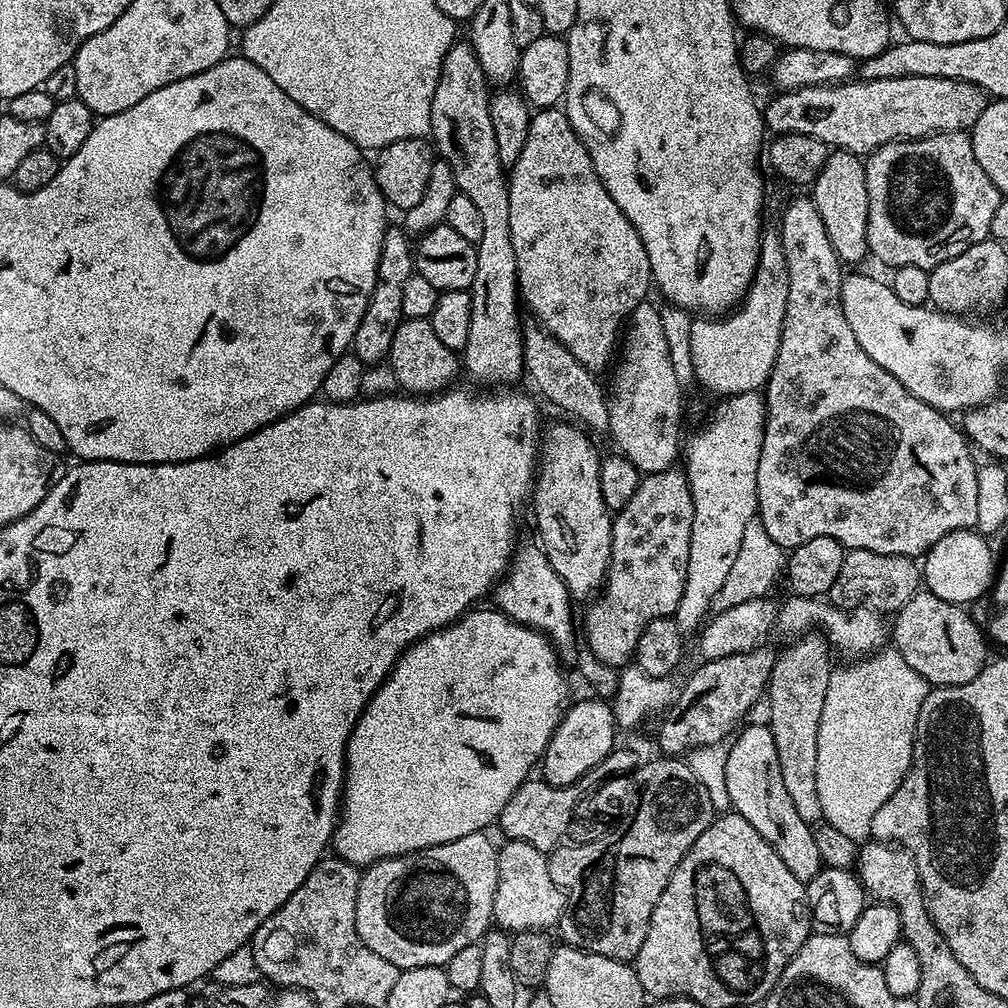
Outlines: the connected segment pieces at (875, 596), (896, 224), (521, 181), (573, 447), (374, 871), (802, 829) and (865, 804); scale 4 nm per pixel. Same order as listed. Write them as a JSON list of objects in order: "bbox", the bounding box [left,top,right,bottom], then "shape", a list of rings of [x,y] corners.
[{"bbox":[827,548,922,614],"shape":[[[853,548],[845,551],[842,570],[827,599],[836,608],[870,608],[881,614],[895,614],[922,588],[922,568],[913,557],[874,554],[874,550]]]},{"bbox":[864,131,1002,270],"shape":[[[967,131],[935,132],[932,136],[919,136],[916,140],[892,140],[870,153],[864,160],[864,169],[870,198],[868,250],[882,263],[889,264],[889,269],[913,264],[931,270],[962,254],[972,243],[989,239],[991,223],[1002,197],[994,182],[990,182],[986,170],[978,166],[972,137]]]},{"bbox":[507,107,653,374],"shape":[[[563,107],[541,108],[531,117],[529,137],[507,181],[510,238],[514,246],[519,295],[523,303],[525,300],[532,307],[531,315],[547,335],[568,348],[582,366],[600,374],[608,363],[613,363],[622,329],[632,311],[645,303],[648,284],[650,288],[653,283],[650,258],[642,238],[638,230],[634,230],[630,218],[622,214],[618,202],[610,198]]]},{"bbox":[530,423,614,598],"shape":[[[572,423],[574,424],[556,424],[549,432],[547,429],[543,433],[538,453],[538,464],[542,469],[542,475],[539,477],[538,487],[531,497],[530,504],[536,507],[536,528],[540,531],[539,543],[542,545],[542,551],[547,556],[552,569],[558,574],[558,578],[562,578],[562,582],[568,588],[569,597],[592,598],[603,589],[608,574],[608,563],[612,557],[614,516],[606,506],[600,489],[601,453],[596,453],[591,440],[593,437],[579,423]]]},{"bbox":[356,831,498,970],"shape":[[[483,831],[466,834],[454,842],[430,846],[417,852],[407,852],[404,856],[392,856],[388,860],[378,860],[374,864],[367,865],[360,878],[358,898],[356,899],[356,925],[364,944],[370,946],[370,950],[374,950],[382,958],[386,958],[396,968],[403,970],[422,966],[446,966],[450,962],[450,958],[454,958],[454,954],[458,954],[458,950],[471,948],[477,942],[483,941],[484,933],[489,931],[490,925],[493,923],[492,907],[498,886],[498,866],[496,865],[498,848],[495,843],[492,845],[490,837],[484,835],[488,834]]]},{"bbox":[726,724,822,882],"shape":[[[752,724],[740,732],[740,737],[728,748],[726,758],[726,794],[728,803],[762,838],[766,838],[773,850],[786,862],[786,870],[794,878],[805,882],[812,880],[822,867],[818,854],[818,842],[814,842],[814,831],[802,820],[797,807],[790,800],[779,769],[778,750],[775,749],[774,734],[769,725]]]},{"bbox":[817,646,930,842],"shape":[[[892,646],[845,664],[848,665],[837,667],[830,676],[822,706],[817,792],[823,819],[846,838],[864,842],[872,830],[872,816],[898,790],[912,765],[918,714],[930,685]]]}]

